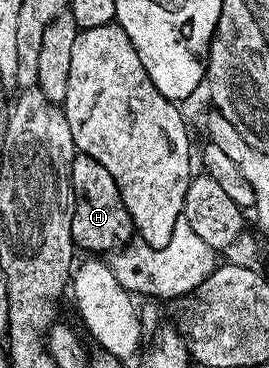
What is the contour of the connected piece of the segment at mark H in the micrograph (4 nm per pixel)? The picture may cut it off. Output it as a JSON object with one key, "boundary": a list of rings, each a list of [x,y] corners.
{"boundary":[[[75,153],[70,173],[74,189],[74,211],[72,212],[72,236],[79,251],[95,250],[95,255],[106,256],[129,245],[135,237],[134,221],[122,202],[122,193],[108,168],[92,156]]]}

